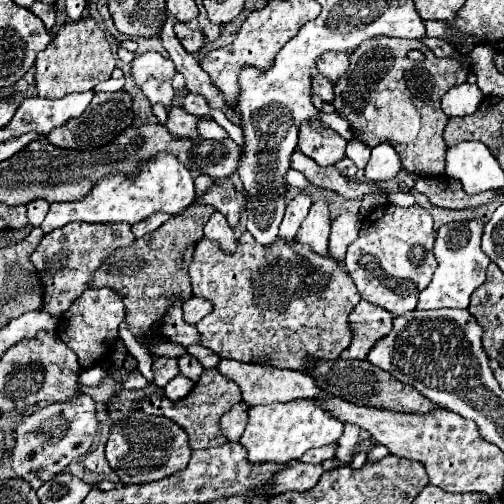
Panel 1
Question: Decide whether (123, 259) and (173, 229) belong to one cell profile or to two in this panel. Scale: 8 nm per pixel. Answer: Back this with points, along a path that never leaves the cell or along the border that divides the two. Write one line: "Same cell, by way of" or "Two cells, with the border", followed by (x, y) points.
Same cell, by way of (153, 252), (160, 255)

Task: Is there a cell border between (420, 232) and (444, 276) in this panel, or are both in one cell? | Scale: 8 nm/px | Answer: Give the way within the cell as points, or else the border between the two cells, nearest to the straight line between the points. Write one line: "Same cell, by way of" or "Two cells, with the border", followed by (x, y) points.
Two cells, with the border (416, 309), (420, 292), (427, 288), (427, 285), (434, 277), (436, 268), (438, 268), (438, 261), (433, 251), (436, 233)

